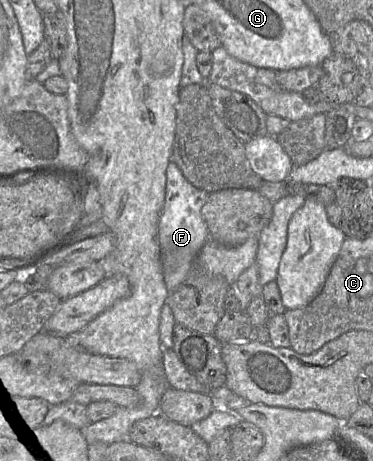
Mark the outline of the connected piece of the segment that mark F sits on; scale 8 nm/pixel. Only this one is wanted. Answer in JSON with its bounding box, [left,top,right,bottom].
[159,162,209,295]

